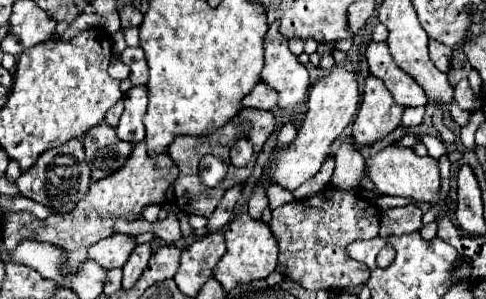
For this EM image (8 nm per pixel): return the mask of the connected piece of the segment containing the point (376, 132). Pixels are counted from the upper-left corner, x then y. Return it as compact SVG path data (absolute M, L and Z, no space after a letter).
M369 74L365 78L363 102L353 122L353 132L351 132L353 142L359 146L369 146L379 142L401 124L401 114L403 108L395 104L385 84Z

